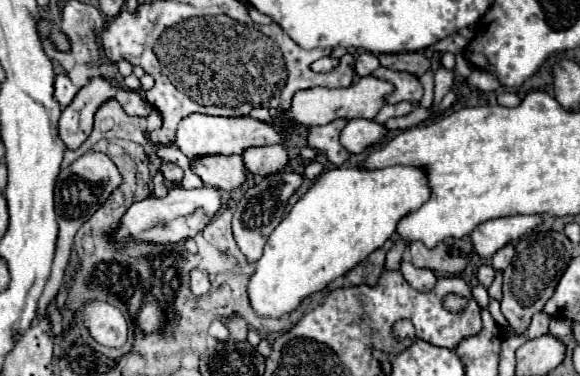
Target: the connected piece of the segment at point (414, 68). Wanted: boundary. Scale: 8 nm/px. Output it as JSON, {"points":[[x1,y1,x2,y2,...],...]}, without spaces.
{"points":[[405,53,405,55,379,55,383,67,393,71,407,71,415,77,421,77,431,63,421,53]]}

